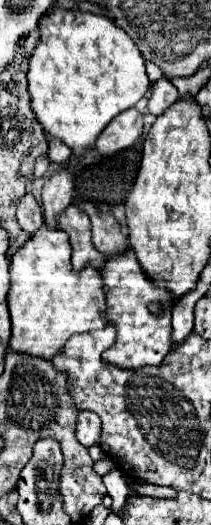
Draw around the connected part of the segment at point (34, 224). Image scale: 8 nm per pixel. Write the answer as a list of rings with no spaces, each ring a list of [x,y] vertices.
[[[24,194],[24,198],[18,204],[18,224],[22,230],[26,230],[28,234],[34,234],[42,224],[42,208],[38,204],[38,200],[32,194]]]

